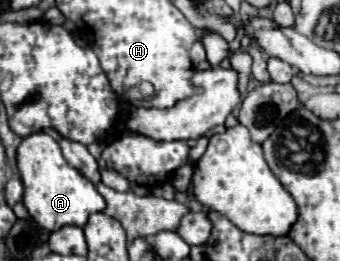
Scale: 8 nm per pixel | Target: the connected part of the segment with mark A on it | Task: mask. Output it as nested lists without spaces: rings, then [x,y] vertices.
[[[34,132],[22,138],[18,146],[18,170],[24,184],[22,204],[30,212],[32,220],[48,232],[54,232],[68,224],[82,228],[88,222],[90,214],[102,212],[106,206],[96,186],[64,160],[58,142],[46,132]]]

